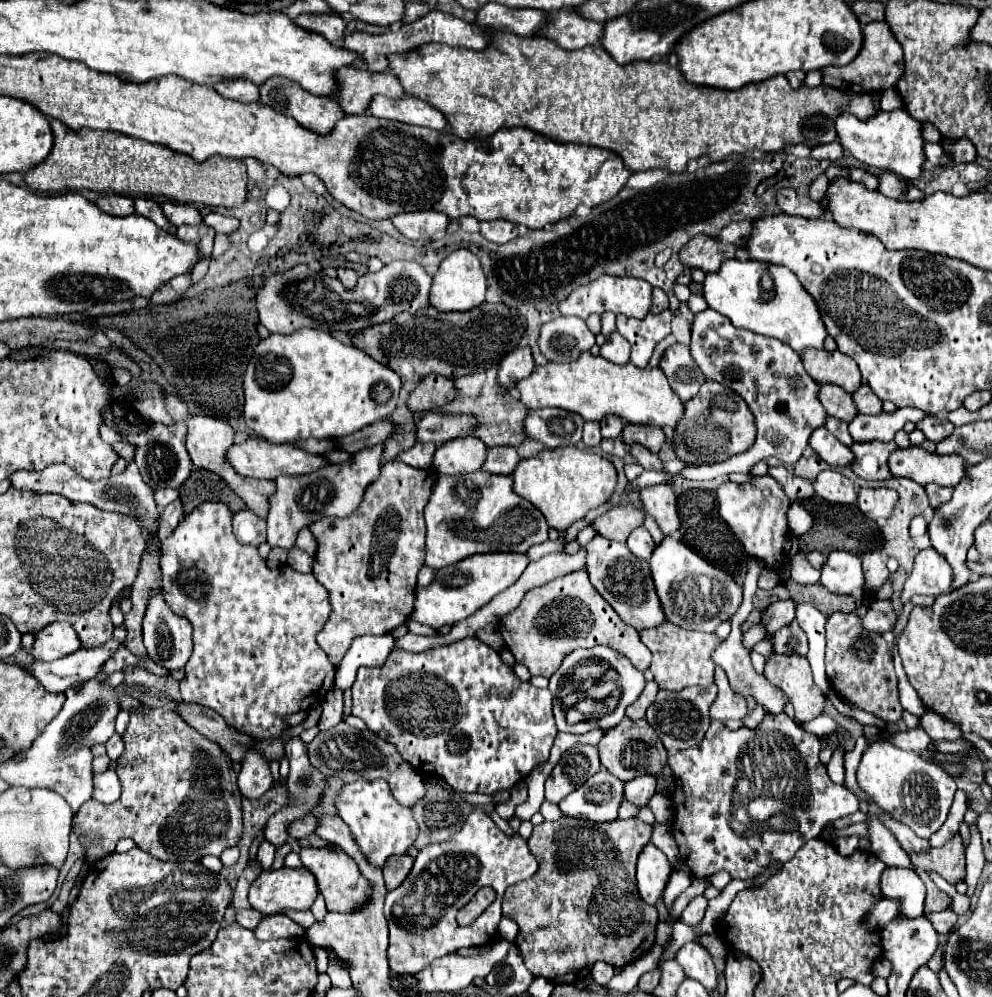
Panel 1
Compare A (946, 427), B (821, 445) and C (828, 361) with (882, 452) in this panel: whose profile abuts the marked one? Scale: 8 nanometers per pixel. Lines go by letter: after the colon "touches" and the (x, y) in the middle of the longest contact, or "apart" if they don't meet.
A: apart
B: touches (852, 456)
C: apart

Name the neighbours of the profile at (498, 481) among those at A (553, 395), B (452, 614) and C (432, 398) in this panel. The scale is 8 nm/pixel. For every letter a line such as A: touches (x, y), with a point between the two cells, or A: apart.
A: apart
B: touches (481, 553)
C: apart

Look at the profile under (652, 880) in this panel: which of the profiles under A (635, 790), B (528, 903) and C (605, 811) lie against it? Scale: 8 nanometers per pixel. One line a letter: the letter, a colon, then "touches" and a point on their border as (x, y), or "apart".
A: apart
B: touches (636, 880)
C: apart

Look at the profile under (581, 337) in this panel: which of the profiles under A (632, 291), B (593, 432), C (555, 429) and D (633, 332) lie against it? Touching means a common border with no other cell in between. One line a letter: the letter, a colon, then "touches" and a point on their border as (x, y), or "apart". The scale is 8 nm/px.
A: touches (573, 316)
B: apart
C: apart
D: apart

